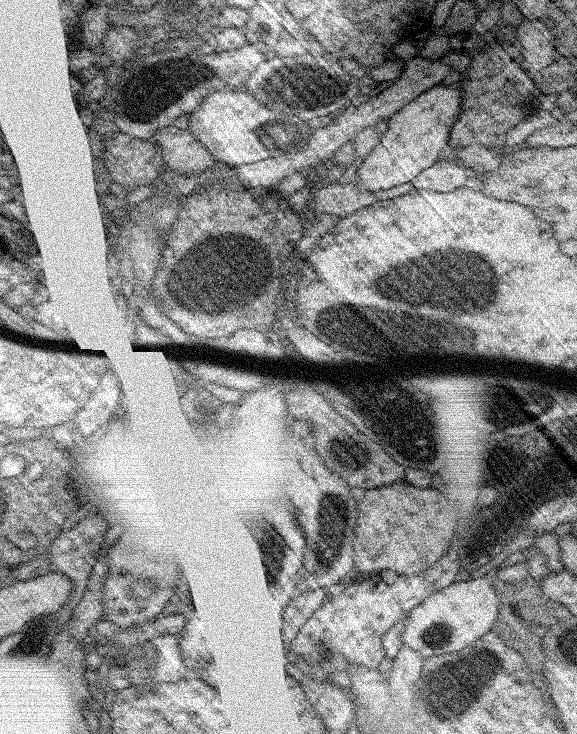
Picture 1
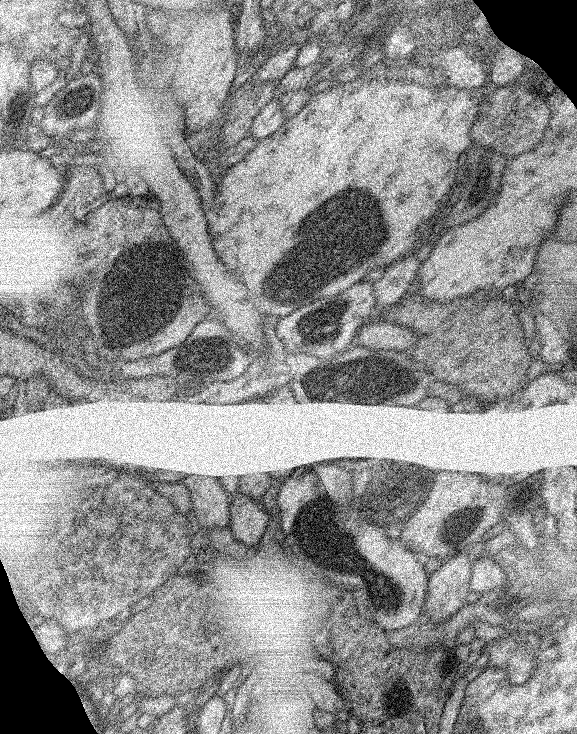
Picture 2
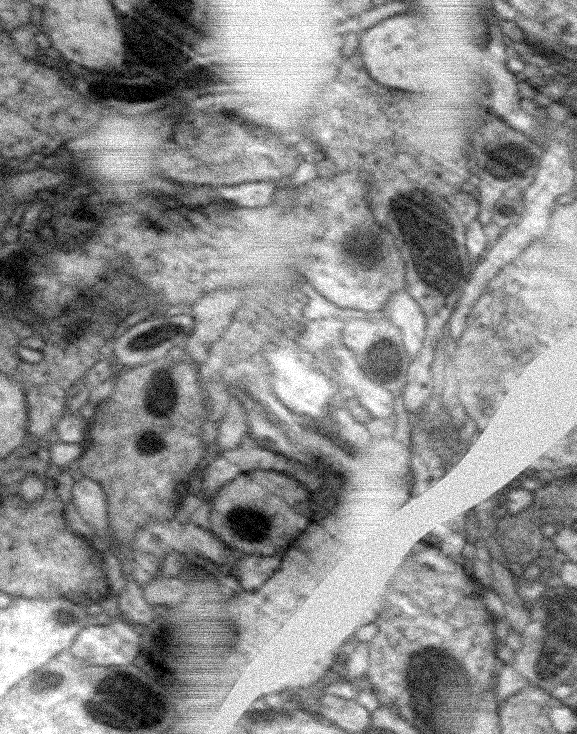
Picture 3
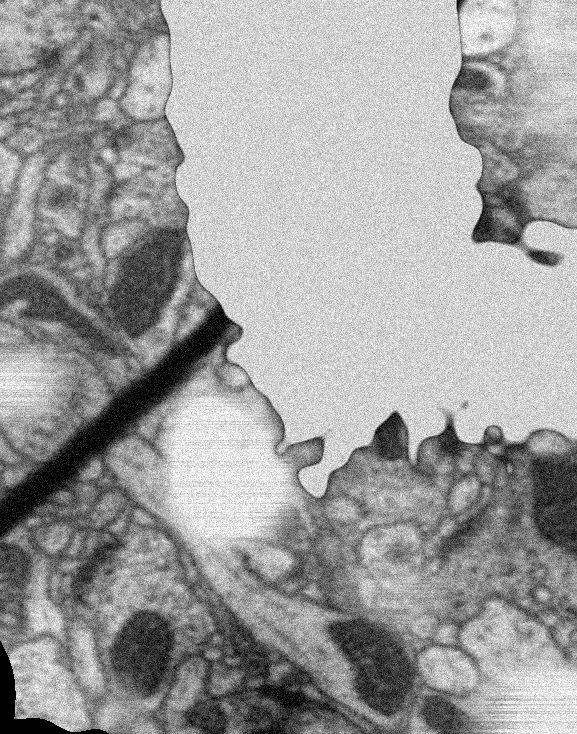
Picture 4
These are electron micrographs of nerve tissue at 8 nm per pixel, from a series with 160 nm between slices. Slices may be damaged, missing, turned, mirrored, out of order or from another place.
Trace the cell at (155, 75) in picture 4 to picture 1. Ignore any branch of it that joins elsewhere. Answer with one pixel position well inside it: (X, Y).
(236, 131)

